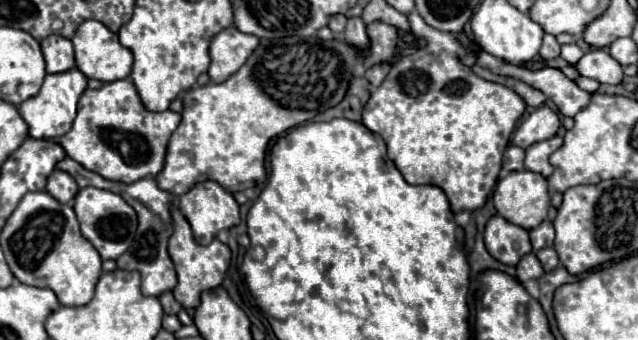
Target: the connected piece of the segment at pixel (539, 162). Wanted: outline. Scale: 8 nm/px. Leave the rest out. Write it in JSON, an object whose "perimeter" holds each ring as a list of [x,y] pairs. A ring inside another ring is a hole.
{"perimeter":[[[553,136],[549,140],[543,140],[543,142],[537,142],[537,144],[531,144],[527,148],[527,156],[525,156],[525,168],[531,170],[531,172],[539,172],[541,176],[549,178],[553,174],[553,166],[549,164],[549,156],[561,148],[563,144],[563,138],[561,136]]]}

